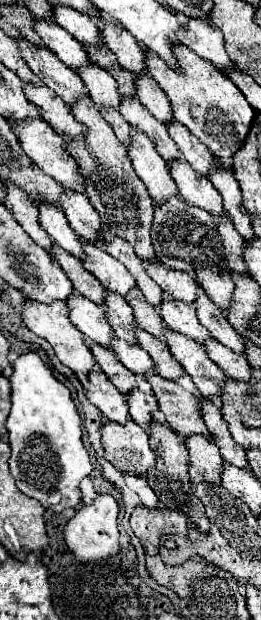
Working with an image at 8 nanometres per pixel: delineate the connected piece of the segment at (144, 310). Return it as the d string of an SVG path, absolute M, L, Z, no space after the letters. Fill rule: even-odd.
M131 288L125 300L127 300L127 302L131 304L131 308L133 308L135 322L137 322L143 330L147 330L149 334L153 334L153 336L157 336L159 340L163 340L163 330L165 330L163 320L161 320L161 316L159 316L159 312L157 312L151 304L147 304L147 302L143 300L143 294L139 292L139 288Z

